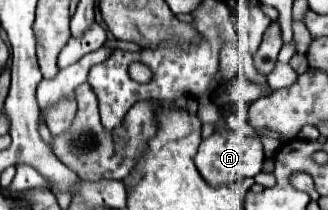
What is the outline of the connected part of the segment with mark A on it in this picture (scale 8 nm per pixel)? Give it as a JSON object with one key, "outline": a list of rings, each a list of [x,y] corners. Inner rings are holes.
{"outline":[[[230,128],[218,130],[212,136],[204,138],[194,156],[194,164],[196,164],[198,172],[206,178],[206,182],[210,182],[214,186],[220,186],[220,184],[232,186],[240,178],[256,176],[262,170],[262,162],[264,162],[264,148],[262,148],[260,136],[242,134],[242,132],[230,130]]]}

